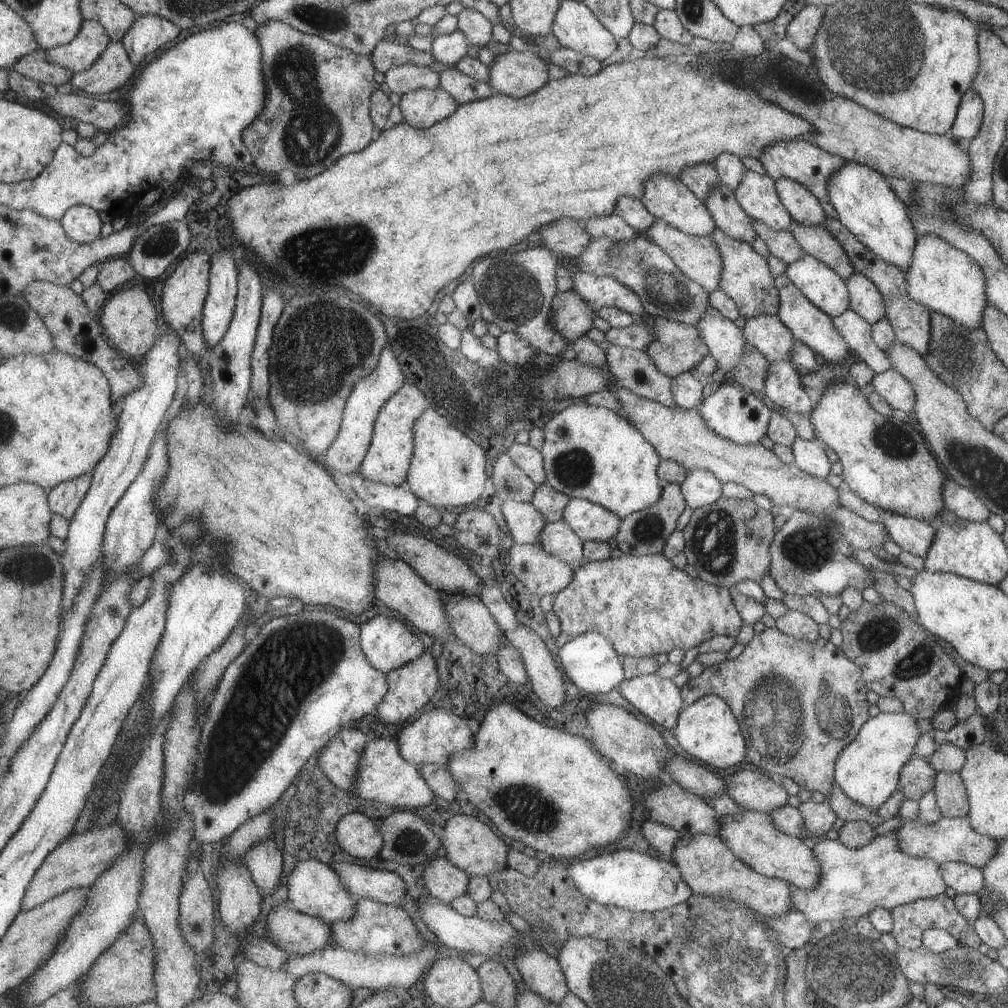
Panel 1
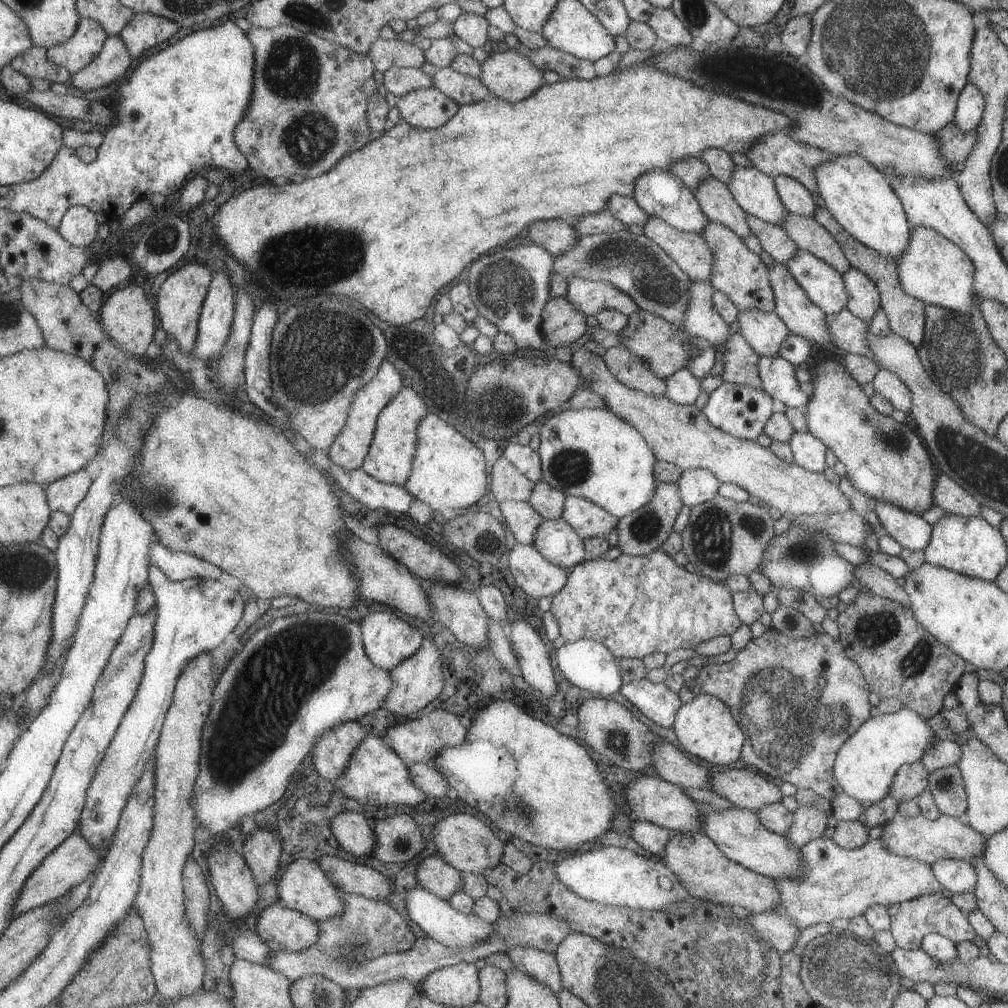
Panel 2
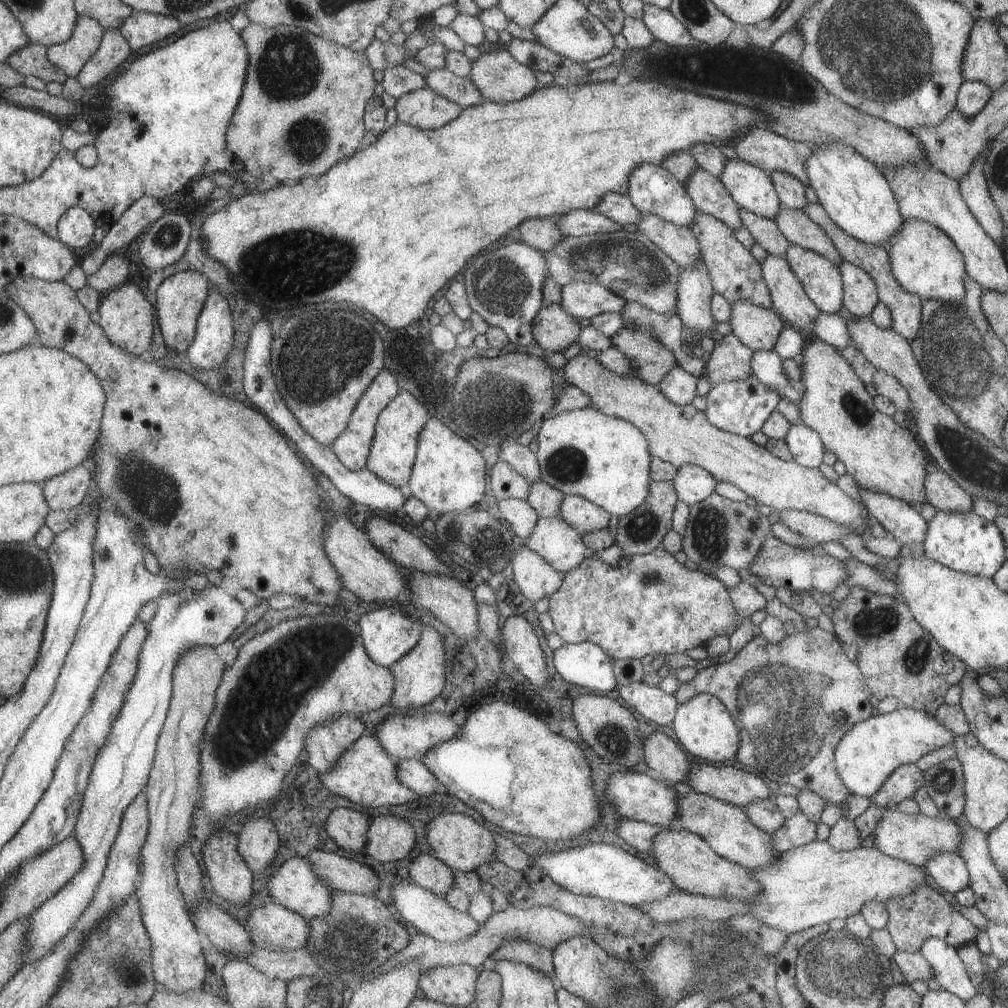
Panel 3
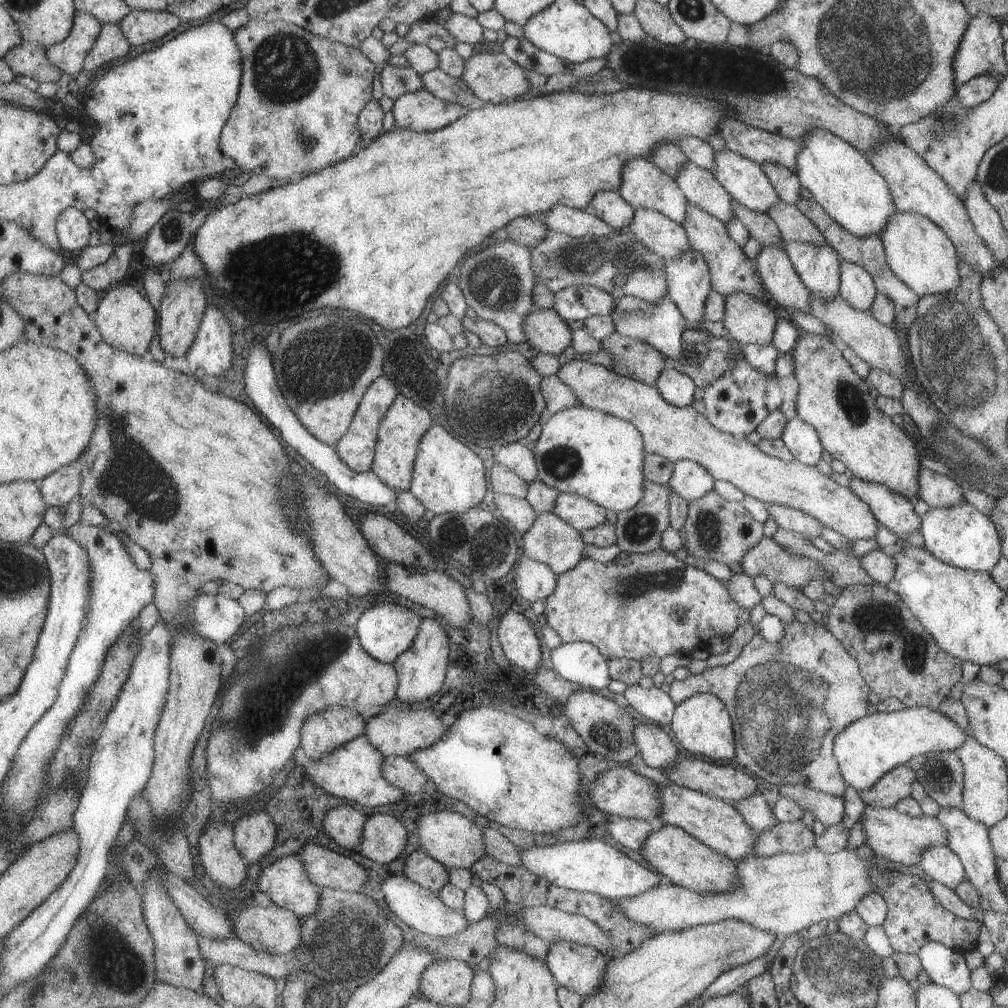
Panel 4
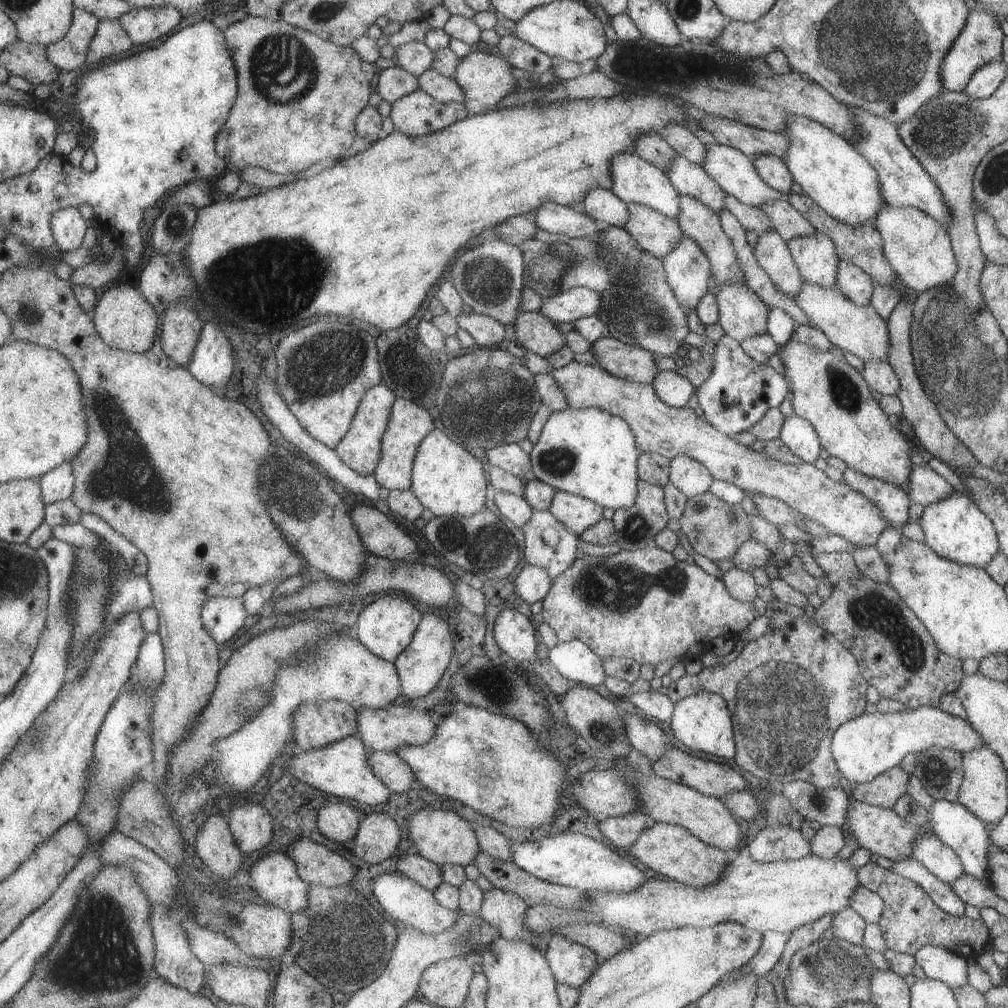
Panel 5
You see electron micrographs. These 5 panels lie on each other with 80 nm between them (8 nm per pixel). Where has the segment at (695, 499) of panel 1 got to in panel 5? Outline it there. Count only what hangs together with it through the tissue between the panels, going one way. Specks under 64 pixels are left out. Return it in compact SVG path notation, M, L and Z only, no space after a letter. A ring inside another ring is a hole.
M677 455L669 461L668 482L688 499L707 491L713 478L703 464L692 458Z

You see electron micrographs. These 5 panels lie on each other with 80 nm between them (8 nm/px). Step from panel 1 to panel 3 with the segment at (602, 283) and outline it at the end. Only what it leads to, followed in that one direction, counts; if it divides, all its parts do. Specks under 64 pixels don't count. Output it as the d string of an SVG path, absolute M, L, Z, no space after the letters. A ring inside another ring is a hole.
M567 282L560 288L558 304L577 321L601 313L618 313L625 301L601 283Z

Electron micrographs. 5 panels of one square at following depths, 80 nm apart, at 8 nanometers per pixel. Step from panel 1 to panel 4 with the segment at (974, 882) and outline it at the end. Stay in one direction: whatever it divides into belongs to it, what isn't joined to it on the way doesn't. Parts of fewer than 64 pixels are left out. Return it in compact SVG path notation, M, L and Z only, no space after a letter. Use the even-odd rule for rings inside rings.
M934 844L925 847L915 865L930 879L950 889L957 886L961 879L965 879L959 857L947 845Z

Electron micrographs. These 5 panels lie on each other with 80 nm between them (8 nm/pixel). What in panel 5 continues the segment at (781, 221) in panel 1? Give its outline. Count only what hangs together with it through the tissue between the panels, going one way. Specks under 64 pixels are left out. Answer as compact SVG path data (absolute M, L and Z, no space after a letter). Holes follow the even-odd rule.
M714 143L705 146L704 149L704 159L700 164L701 168L709 175L709 178L723 190L725 195L731 195L740 203L756 207L768 200L787 201L788 196L766 185L757 172L755 172L750 158L746 157L736 148Z

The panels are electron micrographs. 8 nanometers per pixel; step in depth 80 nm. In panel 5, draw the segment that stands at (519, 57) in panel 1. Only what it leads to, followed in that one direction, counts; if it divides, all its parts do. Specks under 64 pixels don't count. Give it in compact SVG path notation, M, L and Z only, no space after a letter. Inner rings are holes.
M472 52L469 54L469 56L466 56L460 60L460 66L457 69L454 77L464 89L469 100L478 100L484 107L490 110L493 109L495 104L497 104L497 102L499 102L505 95L513 91L513 88L515 88L515 83L516 90L518 90L518 82L513 79L513 76L511 76L510 68L510 64L501 56L492 56L491 54L487 55L483 52Z

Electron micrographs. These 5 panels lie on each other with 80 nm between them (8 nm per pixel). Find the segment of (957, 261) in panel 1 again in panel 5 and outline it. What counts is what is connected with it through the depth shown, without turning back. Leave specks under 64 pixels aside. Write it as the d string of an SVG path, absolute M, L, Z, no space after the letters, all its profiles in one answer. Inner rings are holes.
M883 203L875 215L873 226L880 234L887 262L905 288L913 289L919 294L952 279L957 267L950 236L942 224L931 216L918 208L894 207Z

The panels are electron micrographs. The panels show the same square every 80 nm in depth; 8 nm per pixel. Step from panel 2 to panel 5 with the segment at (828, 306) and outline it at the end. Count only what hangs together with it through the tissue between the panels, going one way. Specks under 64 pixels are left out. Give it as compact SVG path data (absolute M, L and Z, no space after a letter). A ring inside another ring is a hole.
M815 231L807 236L789 239L786 243L803 281L827 288L835 287L839 260L829 237Z

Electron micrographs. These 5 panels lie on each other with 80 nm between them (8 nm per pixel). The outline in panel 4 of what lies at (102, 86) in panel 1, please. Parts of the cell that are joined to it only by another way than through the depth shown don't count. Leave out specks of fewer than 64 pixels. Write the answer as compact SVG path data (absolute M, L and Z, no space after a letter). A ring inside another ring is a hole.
M103 24L102 33L84 64L91 82L97 78L100 66L116 58L125 58L125 54L131 52L132 47L120 24Z

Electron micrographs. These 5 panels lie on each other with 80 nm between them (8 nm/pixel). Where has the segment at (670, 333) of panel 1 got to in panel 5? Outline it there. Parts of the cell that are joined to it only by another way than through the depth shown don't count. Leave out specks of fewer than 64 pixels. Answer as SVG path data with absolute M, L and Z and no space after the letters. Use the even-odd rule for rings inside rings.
M609 335L590 343L596 365L611 376L650 385L659 372L649 351L623 344Z

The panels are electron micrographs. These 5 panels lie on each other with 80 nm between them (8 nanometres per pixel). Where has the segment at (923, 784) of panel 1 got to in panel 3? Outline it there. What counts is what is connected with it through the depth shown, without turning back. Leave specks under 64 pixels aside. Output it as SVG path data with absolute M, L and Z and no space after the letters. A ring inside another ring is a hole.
M913 763L900 764L881 783L879 790L869 798L870 804L883 809L893 809L903 799L913 798L914 792L922 785L921 771Z

